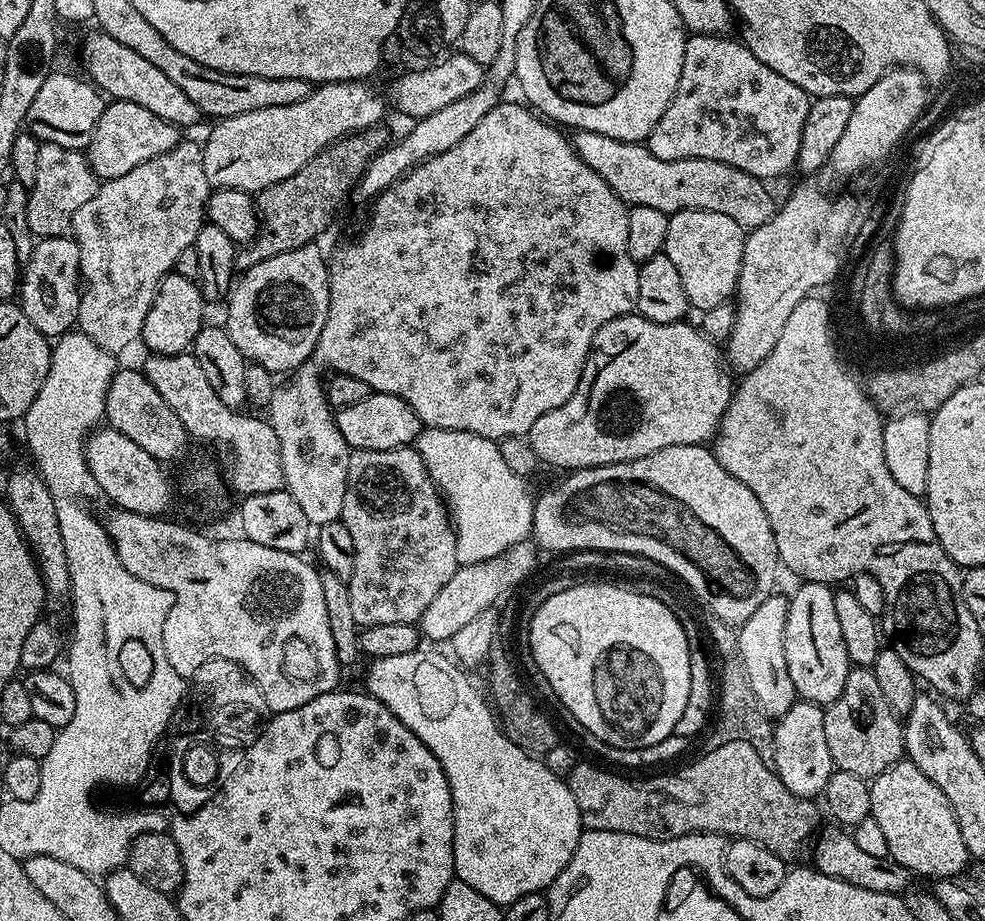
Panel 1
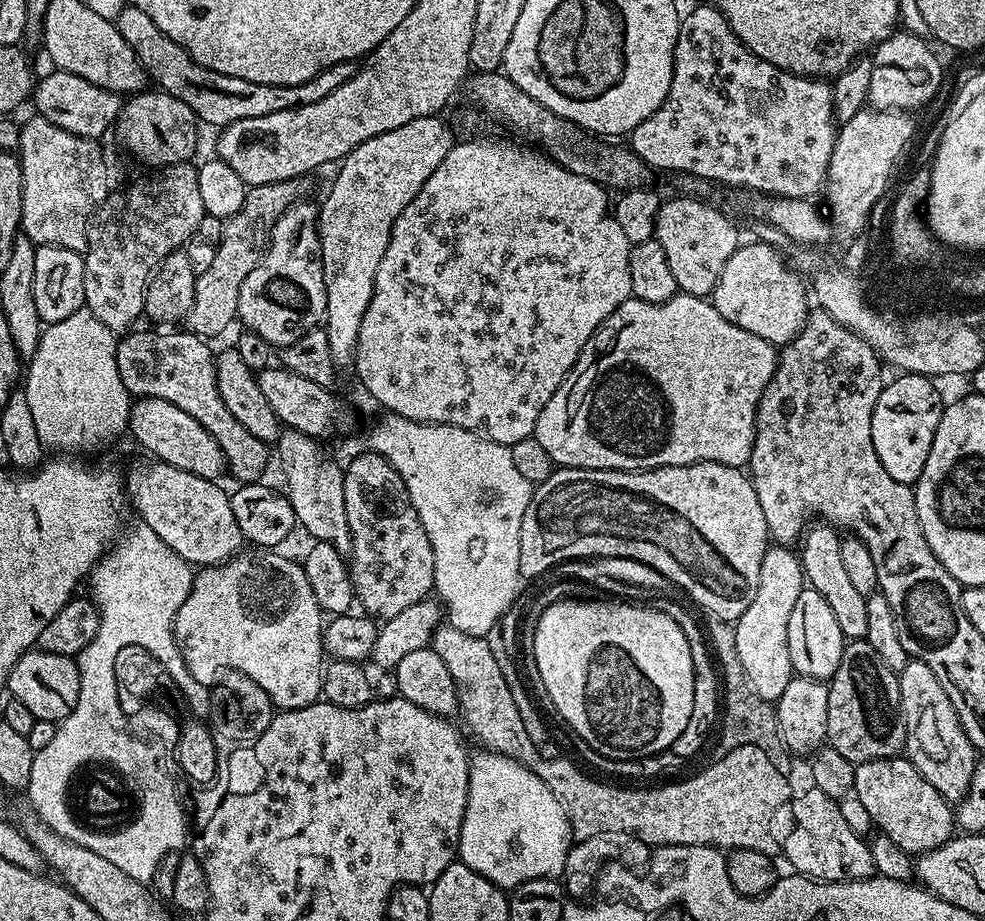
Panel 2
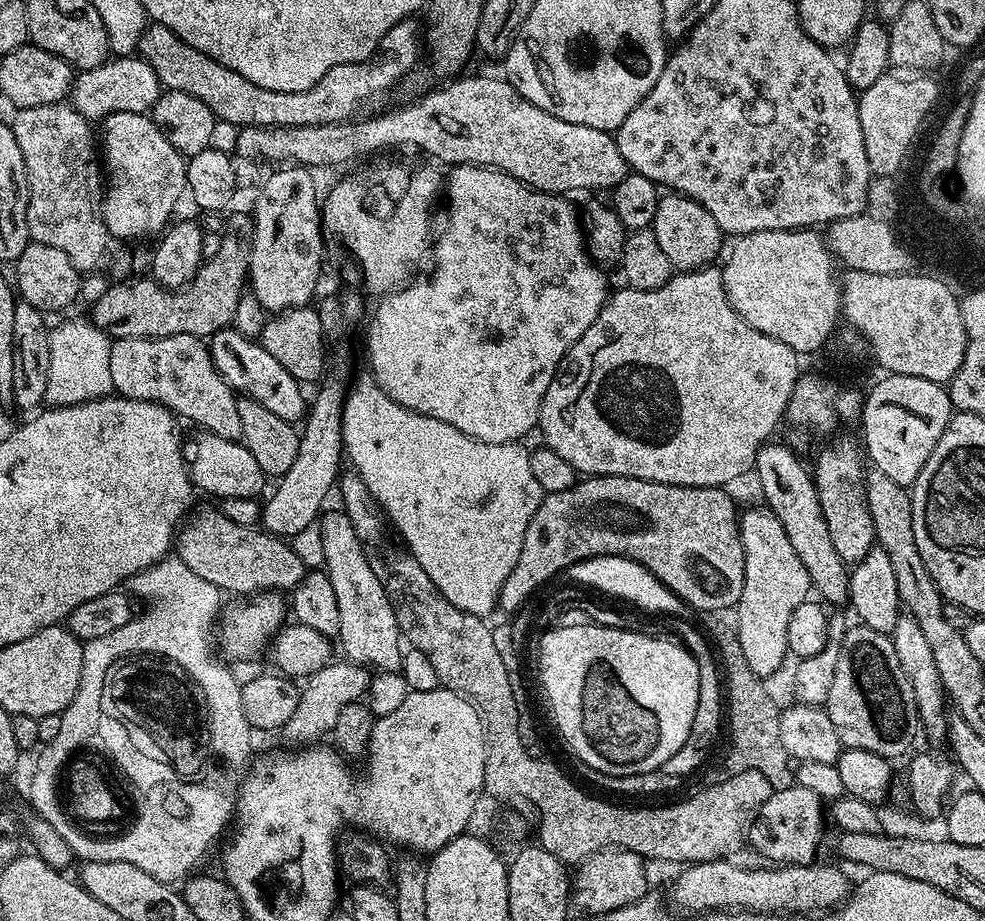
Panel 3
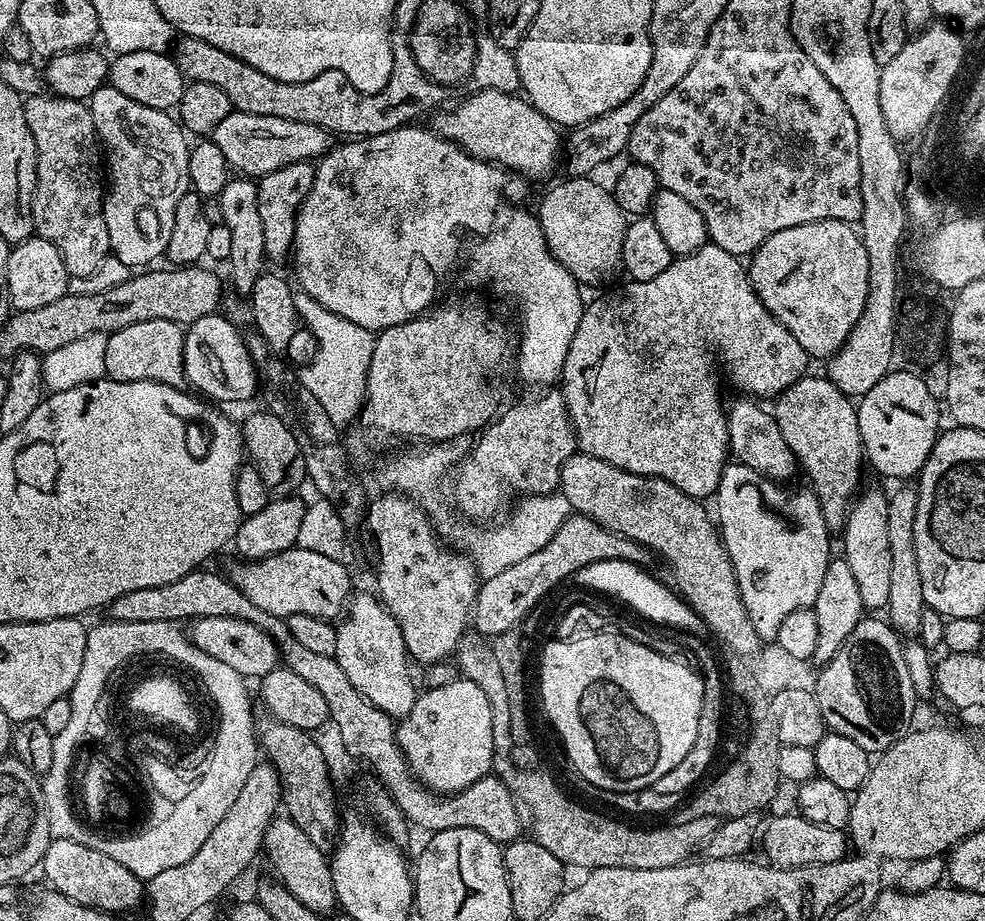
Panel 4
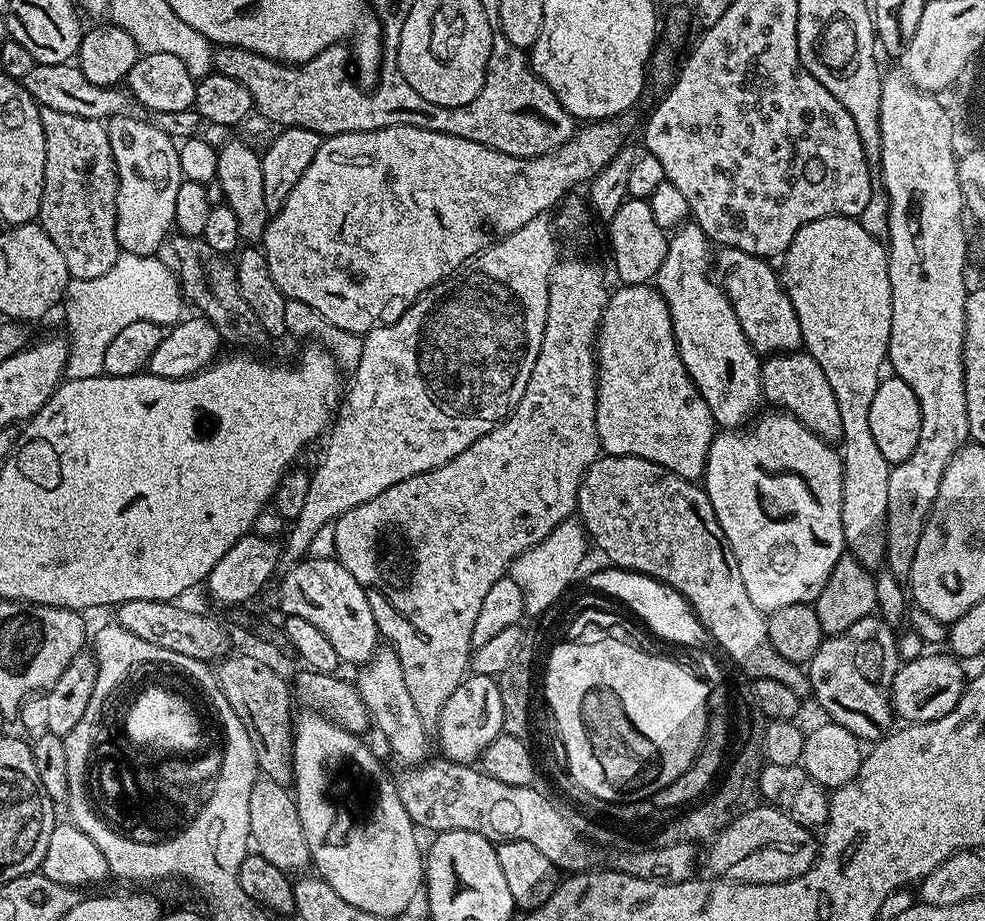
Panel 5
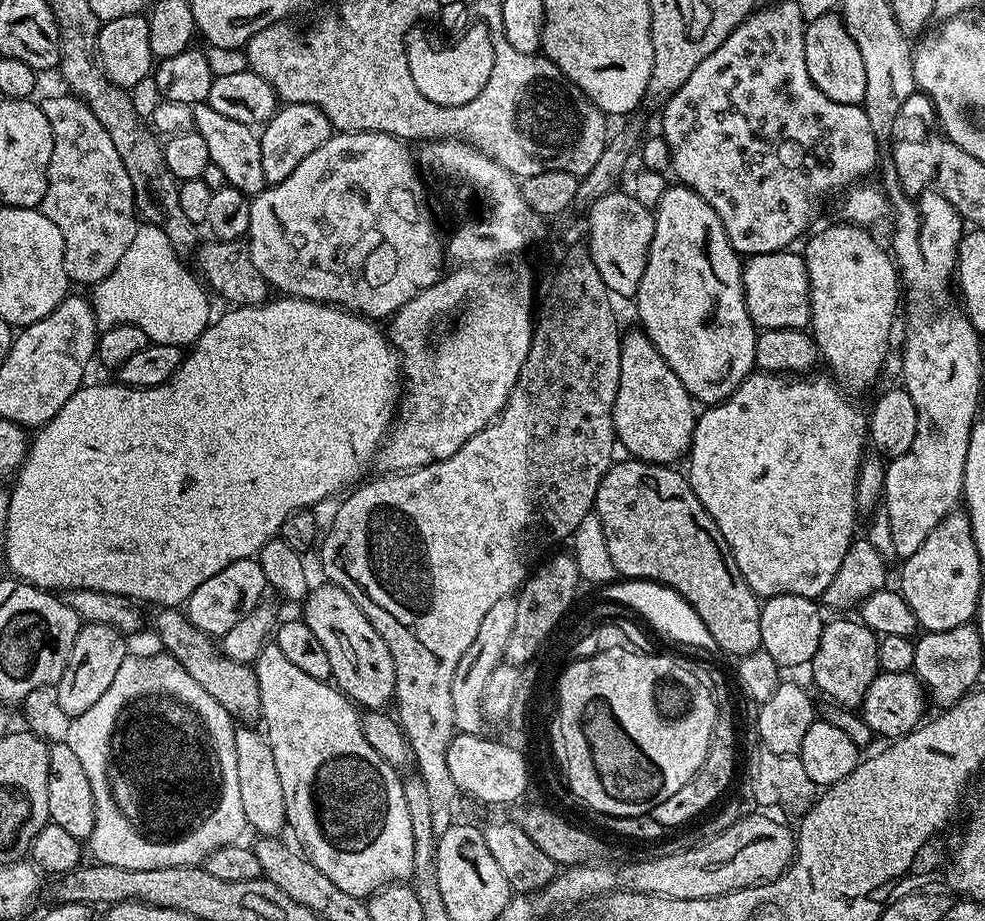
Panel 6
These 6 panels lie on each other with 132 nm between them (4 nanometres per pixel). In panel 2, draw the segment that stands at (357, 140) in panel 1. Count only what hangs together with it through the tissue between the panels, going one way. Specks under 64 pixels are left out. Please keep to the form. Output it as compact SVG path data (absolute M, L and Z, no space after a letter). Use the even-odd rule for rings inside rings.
M311 179L283 180L269 184L253 184L245 191L244 201L238 214L223 221L223 232L216 244L214 263L210 270L196 277L196 293L194 306L186 321L187 331L196 336L213 338L220 336L232 320L237 319L238 294L242 294L242 282L246 282L246 274L258 266L260 257L264 255L272 235L272 228L278 222L280 215L292 204L301 203L304 196L311 190Z

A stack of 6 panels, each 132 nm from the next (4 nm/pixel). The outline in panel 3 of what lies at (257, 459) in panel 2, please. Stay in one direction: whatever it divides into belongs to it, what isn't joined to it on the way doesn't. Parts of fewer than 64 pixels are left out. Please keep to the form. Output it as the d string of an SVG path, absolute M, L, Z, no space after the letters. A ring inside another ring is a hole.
M174 334L162 338L113 339L110 346L110 382L119 395L131 400L155 400L181 421L197 420L205 432L240 440L237 393L218 374L209 345L201 337Z

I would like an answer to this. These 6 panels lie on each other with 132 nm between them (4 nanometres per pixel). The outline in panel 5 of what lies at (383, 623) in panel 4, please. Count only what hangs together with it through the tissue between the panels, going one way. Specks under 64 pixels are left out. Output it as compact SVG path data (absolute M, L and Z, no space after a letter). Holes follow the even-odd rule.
M390 646L377 647L376 653L368 659L368 663L359 669L360 677L355 677L356 688L366 702L368 714L374 728L384 735L392 756L400 766L415 766L425 763L428 752L428 736L422 714L414 707L410 699L410 690L406 690L406 678L402 678L402 662L398 662L398 654Z

